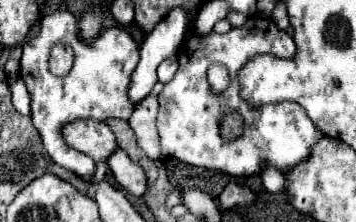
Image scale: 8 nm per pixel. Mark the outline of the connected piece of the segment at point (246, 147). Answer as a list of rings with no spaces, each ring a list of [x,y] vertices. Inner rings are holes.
[[[251,16],[247,24],[239,28],[231,28],[227,34],[211,32],[207,36],[195,36],[179,50],[179,70],[171,82],[165,84],[159,94],[159,116],[157,130],[161,140],[161,150],[167,158],[177,158],[185,164],[217,168],[225,174],[233,176],[253,176],[259,174],[259,164],[263,160],[277,166],[277,170],[287,172],[295,162],[305,160],[309,156],[311,144],[319,140],[323,134],[307,112],[295,102],[279,102],[279,104],[263,104],[251,106],[239,96],[239,70],[259,54],[271,54],[277,58],[291,58],[295,54],[293,38],[279,30],[273,20]],[[211,64],[225,64],[231,72],[231,86],[223,92],[225,96],[215,96],[209,90],[207,68]],[[221,104],[227,110],[237,110],[245,120],[245,132],[239,140],[221,142],[219,136],[219,116]]]

